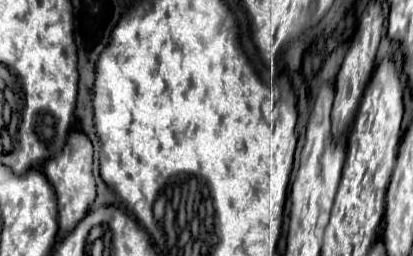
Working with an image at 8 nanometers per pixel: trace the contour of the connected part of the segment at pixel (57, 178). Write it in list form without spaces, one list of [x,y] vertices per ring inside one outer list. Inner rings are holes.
[[[72,132],[68,136],[68,142],[64,146],[64,150],[46,162],[44,174],[48,178],[48,182],[52,184],[56,198],[58,198],[58,224],[60,224],[60,232],[68,234],[76,228],[76,224],[88,214],[94,198],[96,198],[96,182],[94,182],[94,174],[92,174],[92,144],[88,140],[86,134],[82,132]]]

